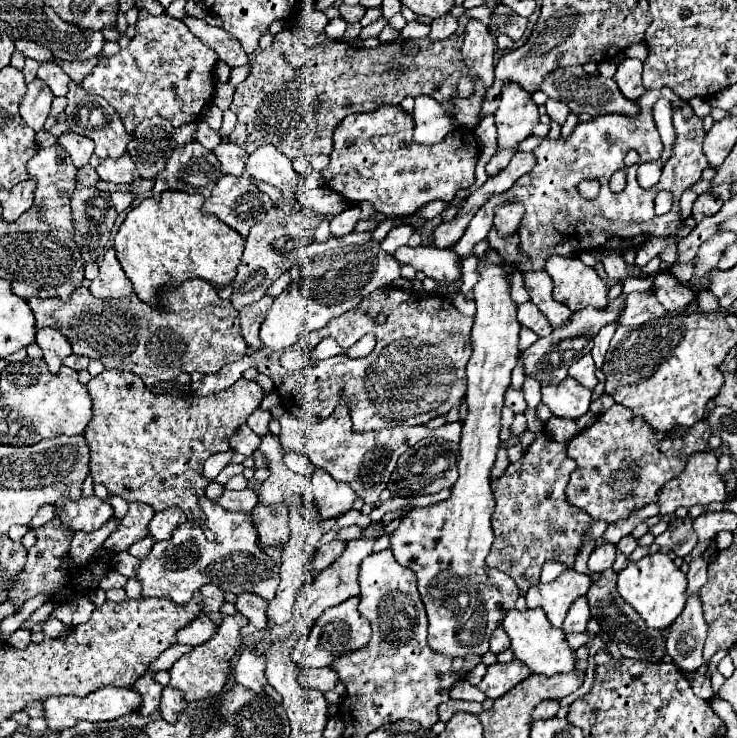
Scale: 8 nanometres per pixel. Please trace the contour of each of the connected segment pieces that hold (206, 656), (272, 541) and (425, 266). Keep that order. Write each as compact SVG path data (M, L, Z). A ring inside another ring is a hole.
M235 614L235 616L225 616L219 632L215 638L211 638L209 642L195 646L189 654L181 656L169 670L171 674L171 686L181 690L187 702L197 702L197 700L205 700L211 698L215 694L219 694L223 690L223 686L229 682L229 674L231 674L231 658L237 654L239 646L241 646L241 628L247 624L247 620L243 618L243 614Z
M257 504L255 510L251 510L253 524L257 528L259 544L265 546L279 546L283 548L289 542L289 508L285 504L277 506L265 506Z
M401 246L393 254L401 264L411 264L415 270L423 270L427 278L437 280L439 286L451 286L463 278L461 258L453 250L439 250L433 246Z

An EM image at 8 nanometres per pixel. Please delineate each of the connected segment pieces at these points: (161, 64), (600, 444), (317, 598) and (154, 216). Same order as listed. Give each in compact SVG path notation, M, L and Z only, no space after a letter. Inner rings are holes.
M141 10L137 34L129 46L121 48L115 56L101 56L99 64L81 86L113 106L127 132L133 132L141 120L155 114L179 128L187 122L195 122L211 102L217 60L217 54L189 32L181 20L167 14L153 16L147 10Z
M613 404L591 428L585 428L567 444L567 454L577 462L565 490L567 502L587 512L593 520L611 524L627 518L631 512L657 502L663 484L683 472L683 466L693 452L707 450L709 438L711 426L701 420L687 430L675 428L671 438L659 442L643 418L633 416L625 406Z
M371 524L369 528L363 530L363 534L355 540L349 540L343 554L331 564L327 566L323 572L319 572L309 584L305 584L297 596L297 602L293 606L293 616L289 622L281 624L281 626L273 626L269 632L263 634L263 638L255 644L255 650L259 650L259 654L267 654L271 644L273 642L281 642L285 638L289 638L291 634L297 634L301 638L305 638L309 632L311 632L311 626L317 622L317 618L331 606L339 604L339 602L345 602L347 598L353 598L353 596L359 596L359 582L357 582L357 566L361 564L361 560L365 556L369 556L373 552L373 544L379 536L383 536L385 530L383 530L383 524Z
M165 192L159 200L145 198L129 210L115 236L117 258L135 286L135 294L157 310L161 310L157 296L167 286L201 278L223 288L235 280L245 238L215 216L201 214L203 202L203 196L185 192ZM155 282L159 286L155 286Z

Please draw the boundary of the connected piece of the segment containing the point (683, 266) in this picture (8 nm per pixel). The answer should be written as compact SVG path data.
M681 262L681 264L671 264L667 270L675 276L675 280L683 286L689 286L691 278L693 278L693 268L695 268L695 262Z

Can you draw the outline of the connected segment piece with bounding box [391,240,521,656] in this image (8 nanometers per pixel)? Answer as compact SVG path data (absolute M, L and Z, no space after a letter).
M481 240L473 248L477 256L479 280L473 288L477 314L471 330L473 356L467 364L467 394L469 416L463 422L459 480L453 486L451 498L411 510L391 534L391 550L401 566L407 566L417 576L419 594L429 618L429 644L435 652L445 656L483 656L489 650L489 636L503 620L507 610L515 608L519 588L511 576L497 568L489 568L485 558L493 544L491 514L495 498L491 492L491 468L499 448L499 426L503 396L511 384L511 372L519 358L517 304L511 300L511 282L507 278L505 262L491 262L487 252L489 240Z

